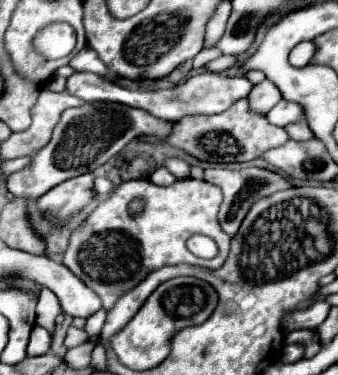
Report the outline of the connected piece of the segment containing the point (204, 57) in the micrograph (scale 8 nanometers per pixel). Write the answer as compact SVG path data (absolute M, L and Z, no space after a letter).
M216 48L202 49L193 59L193 68L198 69L205 66L209 61L221 56L221 52Z

